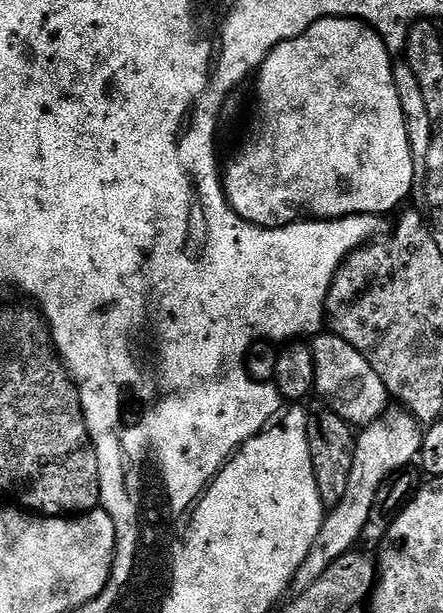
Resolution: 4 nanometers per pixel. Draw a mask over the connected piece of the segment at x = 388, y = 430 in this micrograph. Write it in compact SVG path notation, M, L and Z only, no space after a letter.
M391 414L386 418L375 420L356 435L351 482L345 486L341 502L326 513L321 530L317 534L317 542L313 542L309 558L305 558L305 562L295 575L296 589L302 590L311 586L325 570L329 569L335 559L352 551L362 541L363 532L369 528L371 514L384 484L397 470L408 467L407 460L414 461L418 457L419 450L423 446L423 432L410 415L402 415Z

